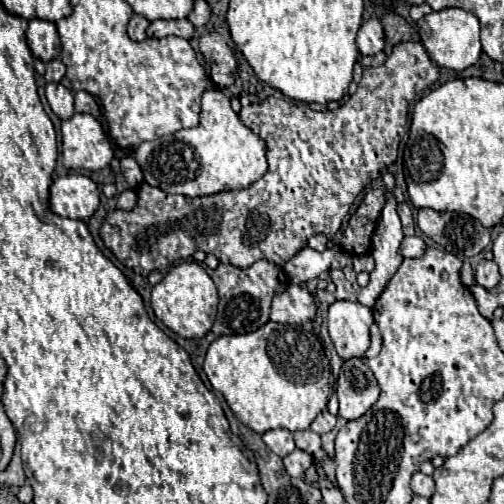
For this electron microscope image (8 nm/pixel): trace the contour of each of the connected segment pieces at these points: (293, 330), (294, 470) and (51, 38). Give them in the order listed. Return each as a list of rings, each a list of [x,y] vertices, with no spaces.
[[[267,322],[249,334],[219,336],[207,350],[203,370],[211,386],[225,396],[233,414],[257,434],[277,428],[307,430],[315,416],[327,410],[329,360],[321,342],[301,326]]]
[[[293,450],[291,454],[287,454],[283,458],[283,466],[287,470],[289,476],[293,478],[303,478],[305,476],[305,470],[313,464],[313,458],[309,454],[305,454],[303,450]]]
[[[29,20],[27,28],[27,44],[35,58],[49,62],[61,54],[61,40],[53,22],[47,20]]]

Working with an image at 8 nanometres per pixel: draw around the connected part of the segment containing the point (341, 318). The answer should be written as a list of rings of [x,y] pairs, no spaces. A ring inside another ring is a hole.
[[[335,302],[329,308],[327,326],[337,354],[343,360],[361,358],[369,348],[369,326],[373,324],[371,308],[359,302]]]

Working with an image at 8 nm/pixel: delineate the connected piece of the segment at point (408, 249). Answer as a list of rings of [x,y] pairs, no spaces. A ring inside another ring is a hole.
[[[405,236],[401,242],[401,254],[405,258],[417,258],[417,254],[421,254],[421,250],[425,250],[425,242],[419,236]]]

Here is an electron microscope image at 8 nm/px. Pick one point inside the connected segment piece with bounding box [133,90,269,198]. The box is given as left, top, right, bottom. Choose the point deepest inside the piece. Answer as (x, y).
(221, 154)

